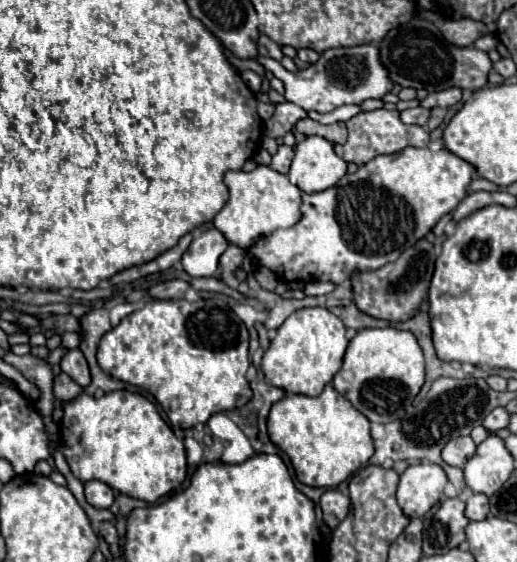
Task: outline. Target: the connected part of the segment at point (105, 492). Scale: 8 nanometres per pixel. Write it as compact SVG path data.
M100 480L86 482L84 494L86 494L88 504L92 504L94 508L110 508L112 502L114 502L114 490Z

